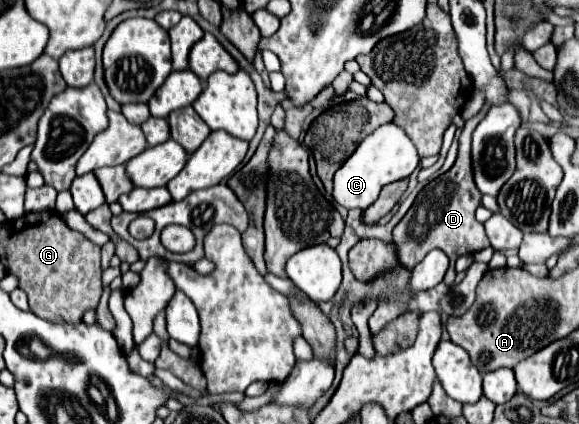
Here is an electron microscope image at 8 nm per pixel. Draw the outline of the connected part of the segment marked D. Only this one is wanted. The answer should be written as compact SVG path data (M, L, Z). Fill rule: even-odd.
M481 109L473 119L465 121L463 133L459 137L459 155L455 165L433 179L415 199L407 215L397 223L393 229L393 245L397 251L397 259L401 267L411 271L431 249L441 249L449 257L449 267L444 276L443 282L446 285L453 285L453 267L459 255L463 253L475 253L485 247L489 247L485 227L475 219L475 209L481 205L481 193L473 181L473 171L471 171L471 133L475 125L481 121L481 117L487 113L487 109Z

